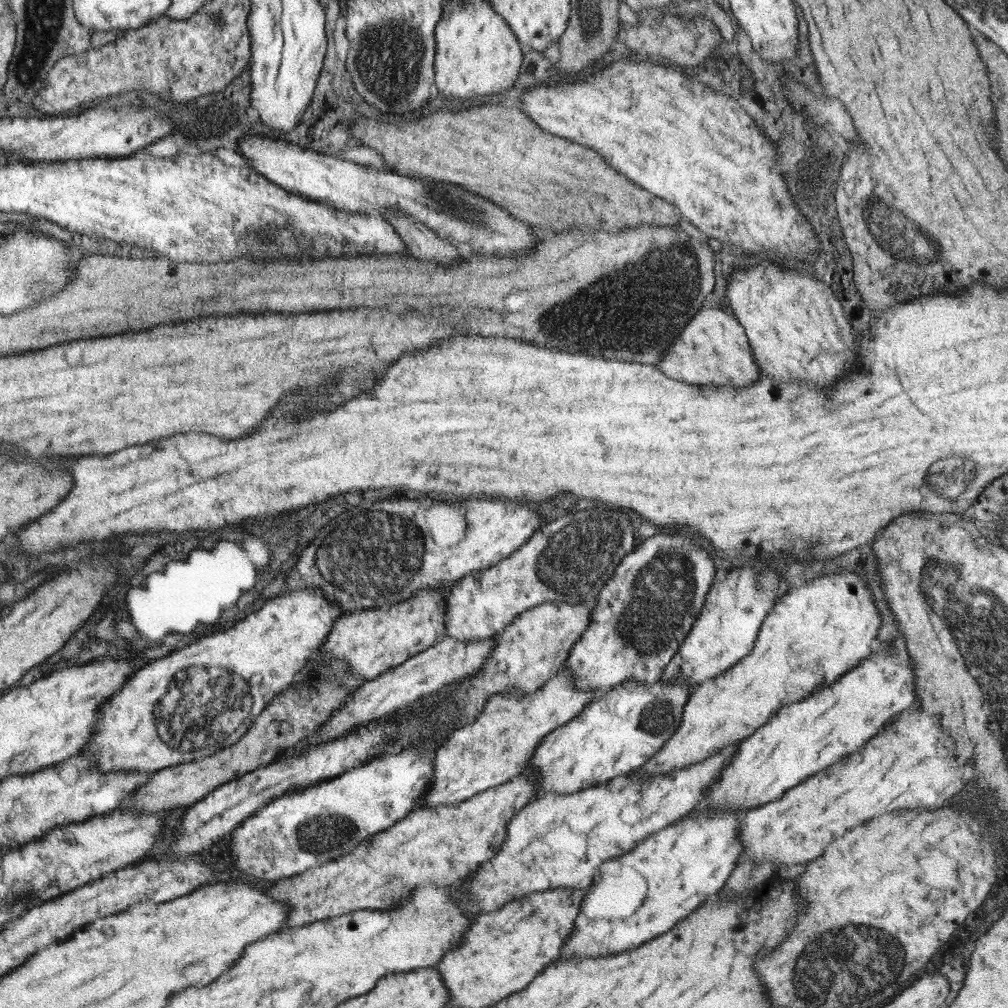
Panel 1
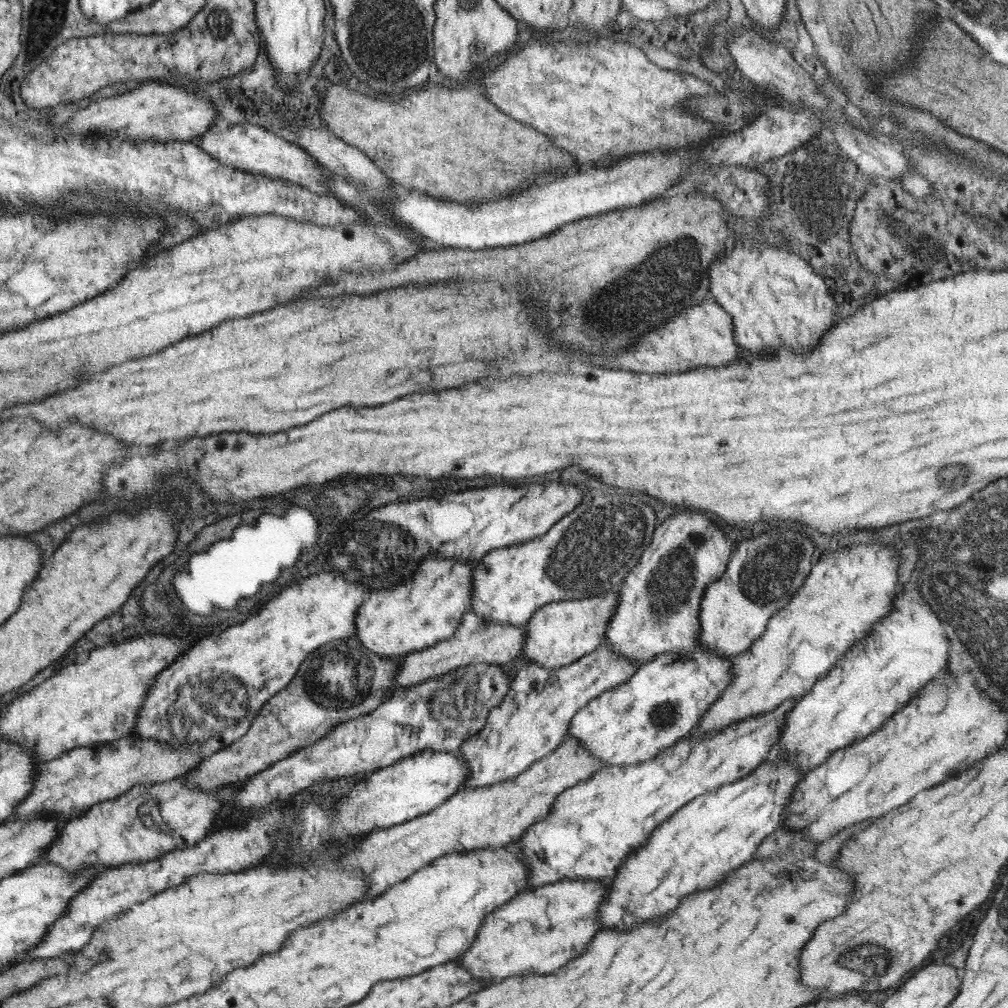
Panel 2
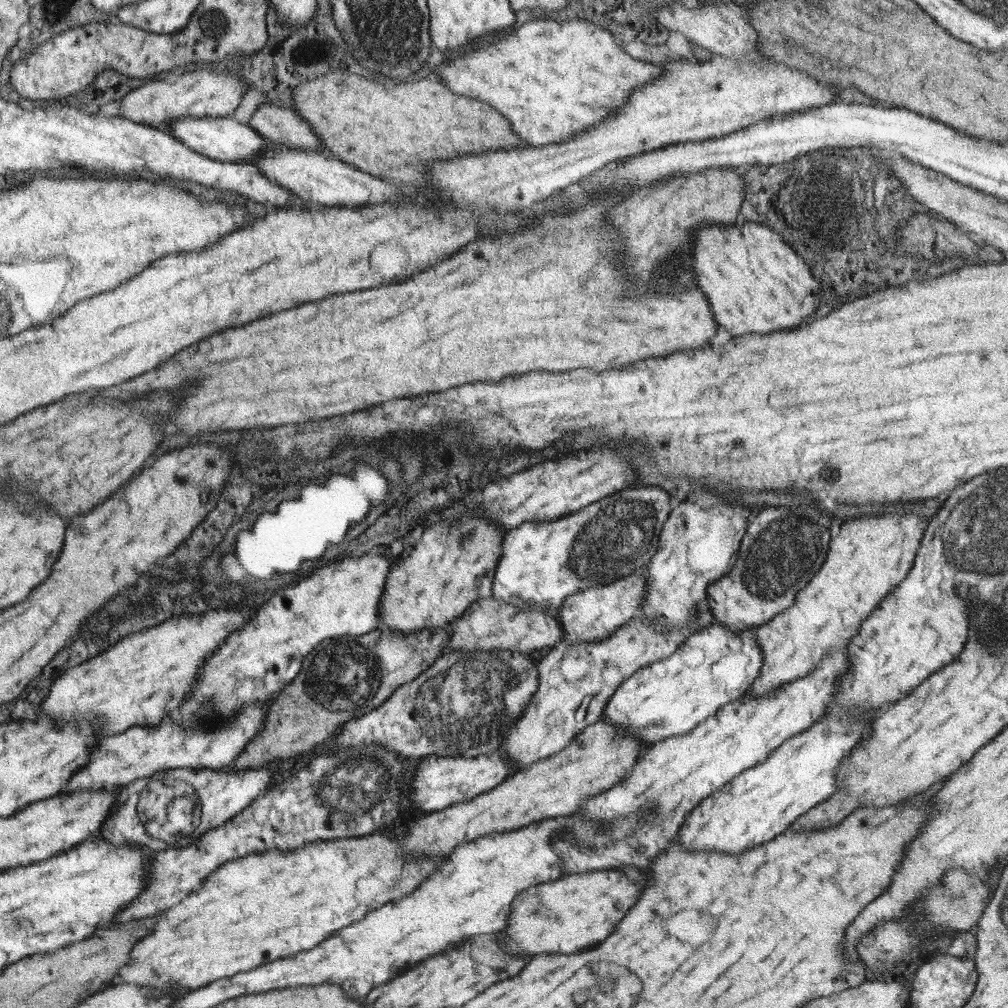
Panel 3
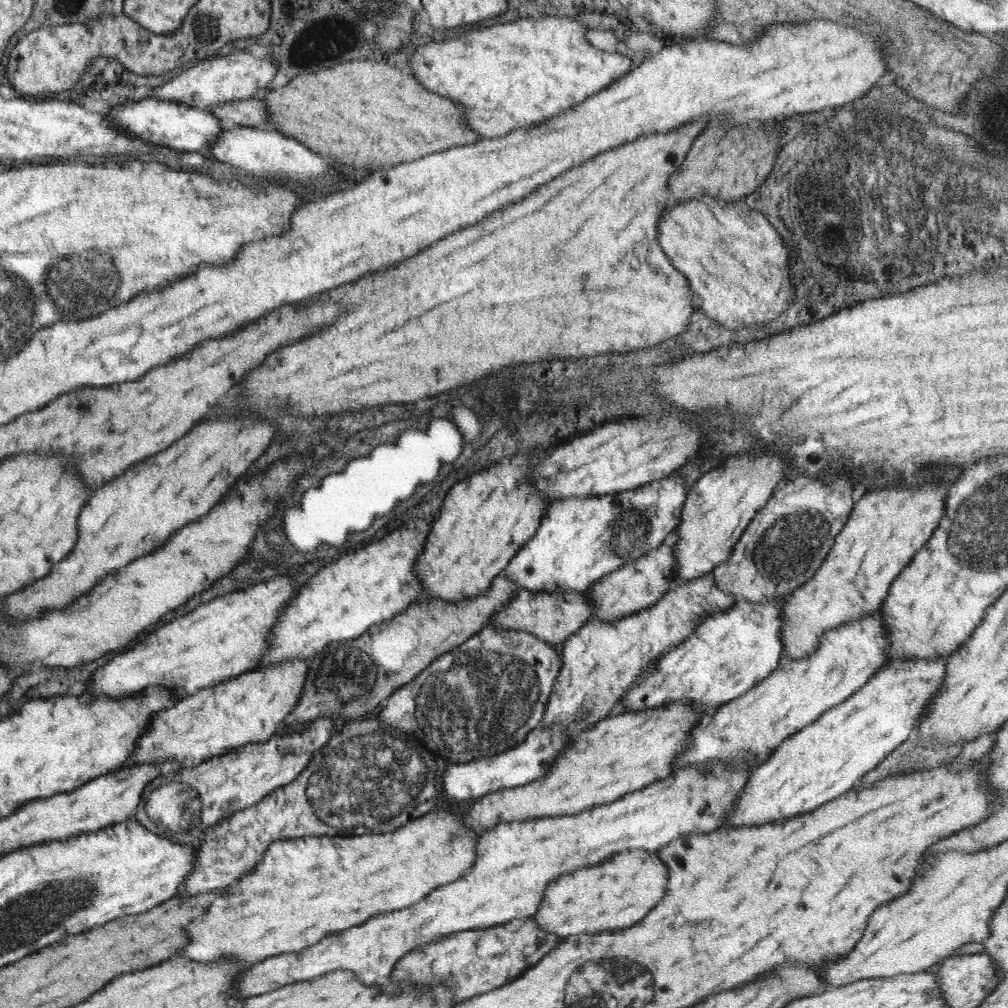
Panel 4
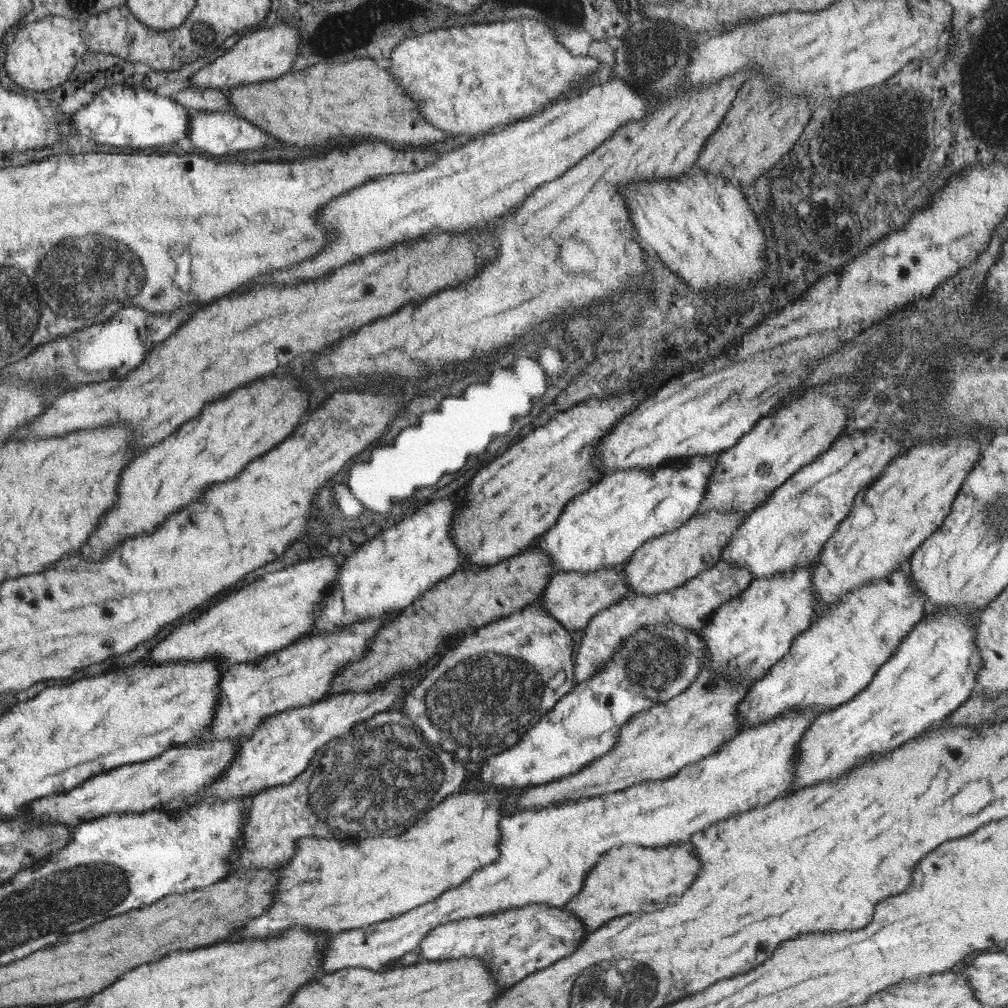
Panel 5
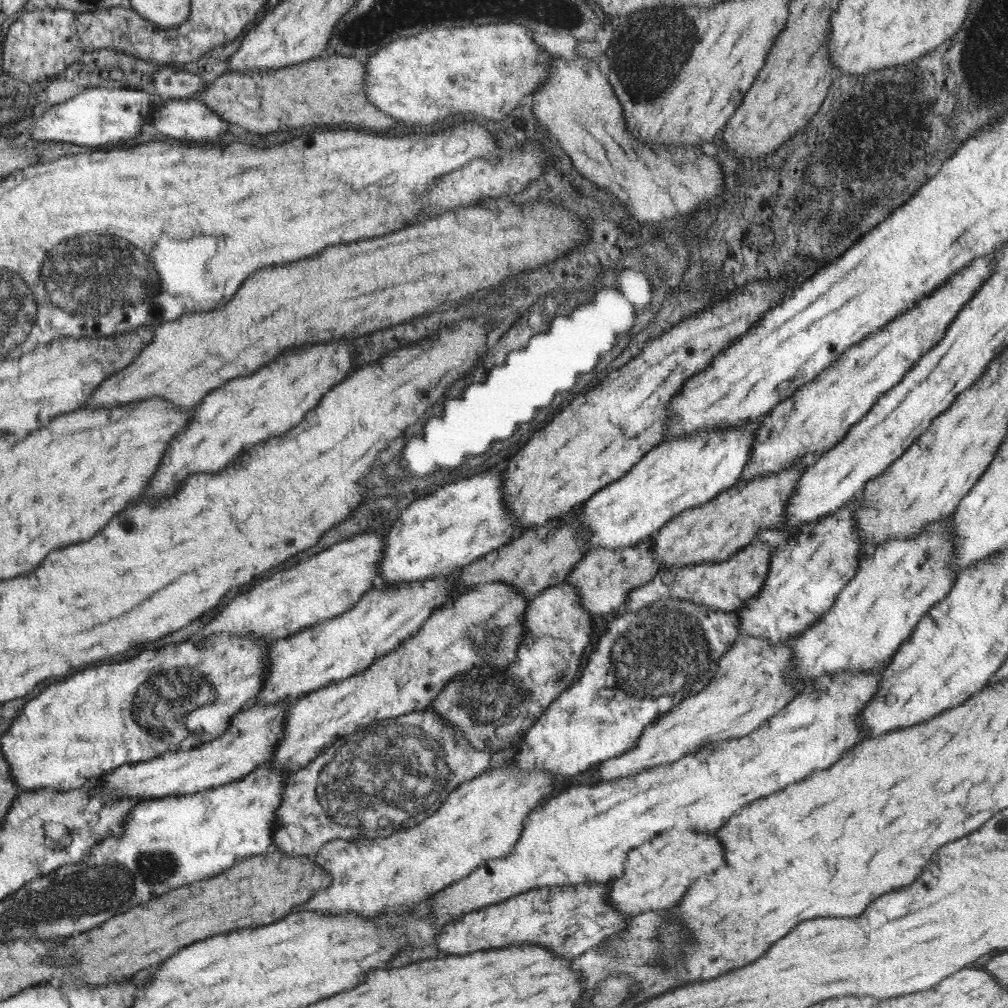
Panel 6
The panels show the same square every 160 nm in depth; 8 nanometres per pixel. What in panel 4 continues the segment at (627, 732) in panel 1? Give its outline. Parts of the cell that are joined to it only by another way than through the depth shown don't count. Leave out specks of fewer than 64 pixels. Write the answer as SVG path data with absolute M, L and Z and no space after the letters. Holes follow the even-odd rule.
M741 600L725 611L701 620L681 645L659 656L652 673L642 674L645 678L639 686L624 692L618 711L659 708L682 700L693 710L710 714L718 706L741 696L766 678L781 660L783 619L780 606L785 600L771 600L765 604Z

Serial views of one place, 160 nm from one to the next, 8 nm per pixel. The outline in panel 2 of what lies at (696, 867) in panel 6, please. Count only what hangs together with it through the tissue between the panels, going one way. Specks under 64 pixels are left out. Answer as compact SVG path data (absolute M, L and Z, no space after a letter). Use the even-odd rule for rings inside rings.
M564 879L533 889L516 892L512 898L497 909L493 909L477 929L476 938L469 948L457 958L458 962L473 978L478 980L497 980L509 976L528 976L528 974L549 974L562 967L570 958L584 951L584 946L601 930L596 920L598 906L605 901L608 880L569 880Z

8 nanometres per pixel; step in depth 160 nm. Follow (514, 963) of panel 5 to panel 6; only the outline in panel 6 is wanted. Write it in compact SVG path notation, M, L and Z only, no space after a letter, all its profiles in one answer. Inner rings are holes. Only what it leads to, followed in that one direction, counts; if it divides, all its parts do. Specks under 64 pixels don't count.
M610 884L603 886L554 886L533 888L517 894L497 905L465 913L452 923L447 923L436 936L437 950L445 954L467 954L467 952L505 948L516 943L545 946L561 958L573 958L587 948L599 944L605 936L623 930L627 914L615 912L608 904L606 894Z

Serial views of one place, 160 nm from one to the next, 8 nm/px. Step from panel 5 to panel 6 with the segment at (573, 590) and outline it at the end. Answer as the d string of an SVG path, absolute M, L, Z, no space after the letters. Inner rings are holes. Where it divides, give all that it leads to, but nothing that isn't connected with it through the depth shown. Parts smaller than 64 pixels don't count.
M652 536L636 542L627 548L597 548L585 552L563 579L576 588L580 605L594 617L609 614L613 608L621 607L625 597L634 588L645 584L659 570L654 560L650 542Z

